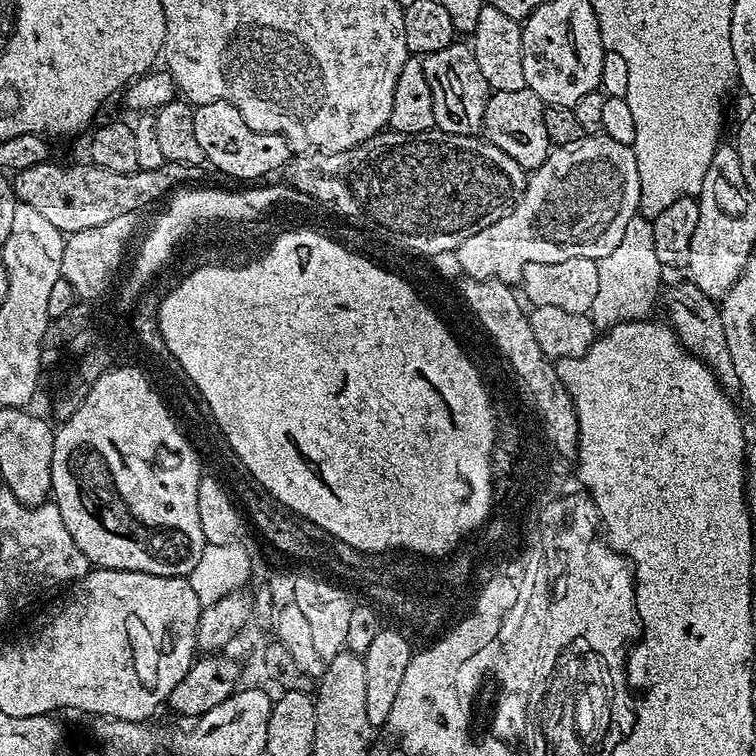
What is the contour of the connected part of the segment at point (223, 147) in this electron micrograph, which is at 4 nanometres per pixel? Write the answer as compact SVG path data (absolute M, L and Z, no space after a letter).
M210 102L197 104L194 108L194 135L198 138L198 146L202 146L205 161L213 164L224 176L233 176L236 180L244 182L260 182L271 172L279 173L290 159L288 143L278 134L250 130L234 110L226 102Z

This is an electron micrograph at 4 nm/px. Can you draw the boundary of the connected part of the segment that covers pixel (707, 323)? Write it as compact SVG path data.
M691 282L672 284L662 296L662 308L668 311L667 323L676 331L680 345L697 356L712 371L718 383L726 390L739 389L738 374L734 374L734 362L730 362L730 346L726 346L726 330L722 326L717 301L712 300Z

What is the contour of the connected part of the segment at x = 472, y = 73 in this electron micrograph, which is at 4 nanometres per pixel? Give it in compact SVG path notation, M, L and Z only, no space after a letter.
M453 42L446 50L436 50L423 57L426 82L430 82L430 94L434 98L434 122L439 131L451 136L480 136L490 89L471 47L460 43Z

